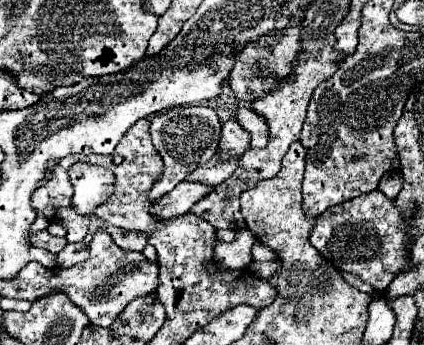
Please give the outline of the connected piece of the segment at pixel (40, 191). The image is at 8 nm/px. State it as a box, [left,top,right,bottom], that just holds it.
[32,157,88,243]

